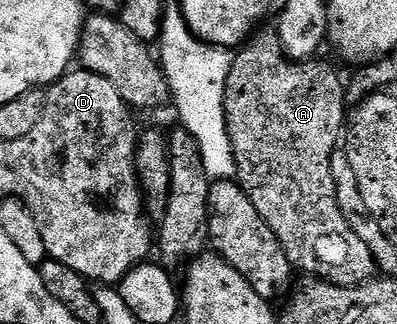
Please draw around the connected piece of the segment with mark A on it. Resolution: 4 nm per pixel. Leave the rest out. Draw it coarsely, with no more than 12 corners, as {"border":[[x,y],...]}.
{"border":[[243,46],[222,109],[237,182],[290,262],[373,276],[334,216],[317,62]]}

